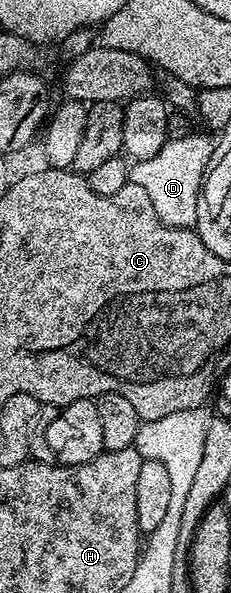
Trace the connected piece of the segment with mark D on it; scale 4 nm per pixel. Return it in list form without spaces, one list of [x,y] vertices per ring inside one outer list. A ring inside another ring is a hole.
[[[192,134],[187,138],[168,139],[163,150],[155,154],[155,158],[138,160],[129,164],[129,179],[132,183],[143,186],[143,190],[147,190],[147,194],[151,197],[151,206],[155,206],[155,214],[159,214],[163,223],[176,228],[193,228],[197,223],[197,204],[201,200],[201,185],[204,184],[205,173],[209,171],[214,159],[214,141],[212,144],[205,136]]]

